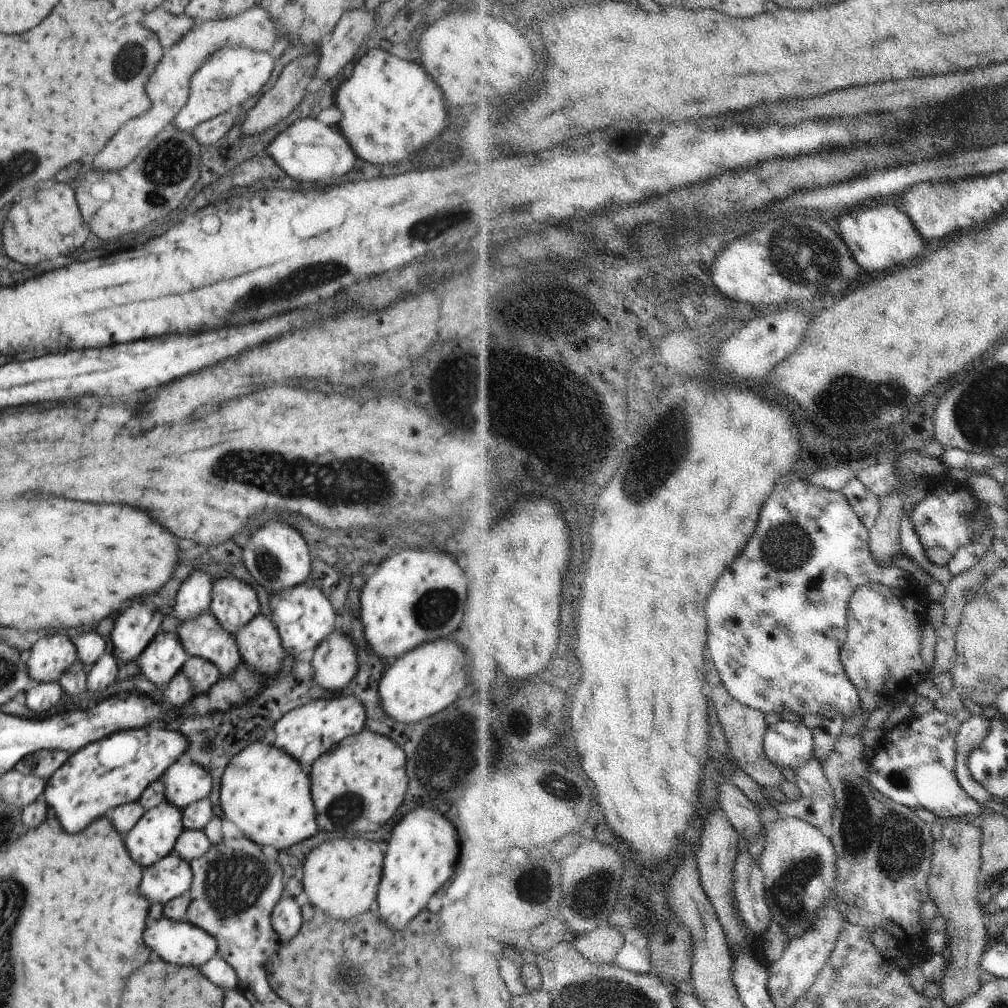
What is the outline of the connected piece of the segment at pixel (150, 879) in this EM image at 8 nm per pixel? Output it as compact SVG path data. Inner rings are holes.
M173 850L153 865L144 867L142 894L150 900L150 905L159 902L164 906L169 900L188 891L192 881L189 862Z

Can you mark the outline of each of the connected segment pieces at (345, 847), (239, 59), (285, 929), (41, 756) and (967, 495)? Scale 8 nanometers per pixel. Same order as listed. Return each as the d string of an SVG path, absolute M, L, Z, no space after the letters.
M334 838L316 846L306 862L302 878L303 891L316 909L337 919L350 917L366 912L377 898L379 884L383 873L385 854L380 846L369 838Z
M246 47L220 49L189 80L190 90L186 106L178 111L174 125L190 134L199 124L216 118L243 105L254 94L262 90L269 79L274 60L266 51L255 51Z
M283 894L271 914L271 925L282 941L294 938L303 926L302 910L294 897Z
M39 750L27 754L21 758L13 768L22 774L34 774L38 778L48 780L57 768L60 768L68 757L68 751L63 750Z
M937 474L931 478L930 493L912 512L911 520L915 524L914 529L925 556L932 564L944 566L949 564L962 547L981 535L991 519L984 510L986 504L975 499L971 489L962 484L962 481L948 481L945 474Z

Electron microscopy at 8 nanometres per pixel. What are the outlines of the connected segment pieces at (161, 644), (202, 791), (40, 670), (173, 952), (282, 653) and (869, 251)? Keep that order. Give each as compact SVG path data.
M160 630L136 661L148 680L167 685L177 672L183 670L188 657L178 634Z
M182 755L162 776L165 800L181 810L208 797L213 787L210 773L190 757Z
M64 634L40 638L25 655L27 671L39 683L57 681L77 659L74 641Z
M164 916L158 919L150 918L150 922L144 930L144 942L162 960L184 967L202 966L215 956L217 949L214 937L199 926L194 926L188 920L179 921Z
M259 612L246 626L238 630L235 639L237 640L242 662L252 665L269 682L279 677L280 670L282 670L281 662L285 659L287 652L283 647L282 635L279 635L277 626L272 622L272 619L266 618L263 613Z
M878 206L878 208L868 208L860 212L852 212L842 216L838 220L838 232L842 234L842 224L844 224L844 240L850 246L854 258L858 264L866 270L890 270L896 266L904 266L906 262L916 260L916 256L922 252L922 234L916 230L910 215L898 206Z

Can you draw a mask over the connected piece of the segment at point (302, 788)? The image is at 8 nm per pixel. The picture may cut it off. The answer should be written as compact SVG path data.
M262 740L236 753L223 772L219 801L226 818L258 846L273 846L279 852L318 832L309 773L286 751Z

